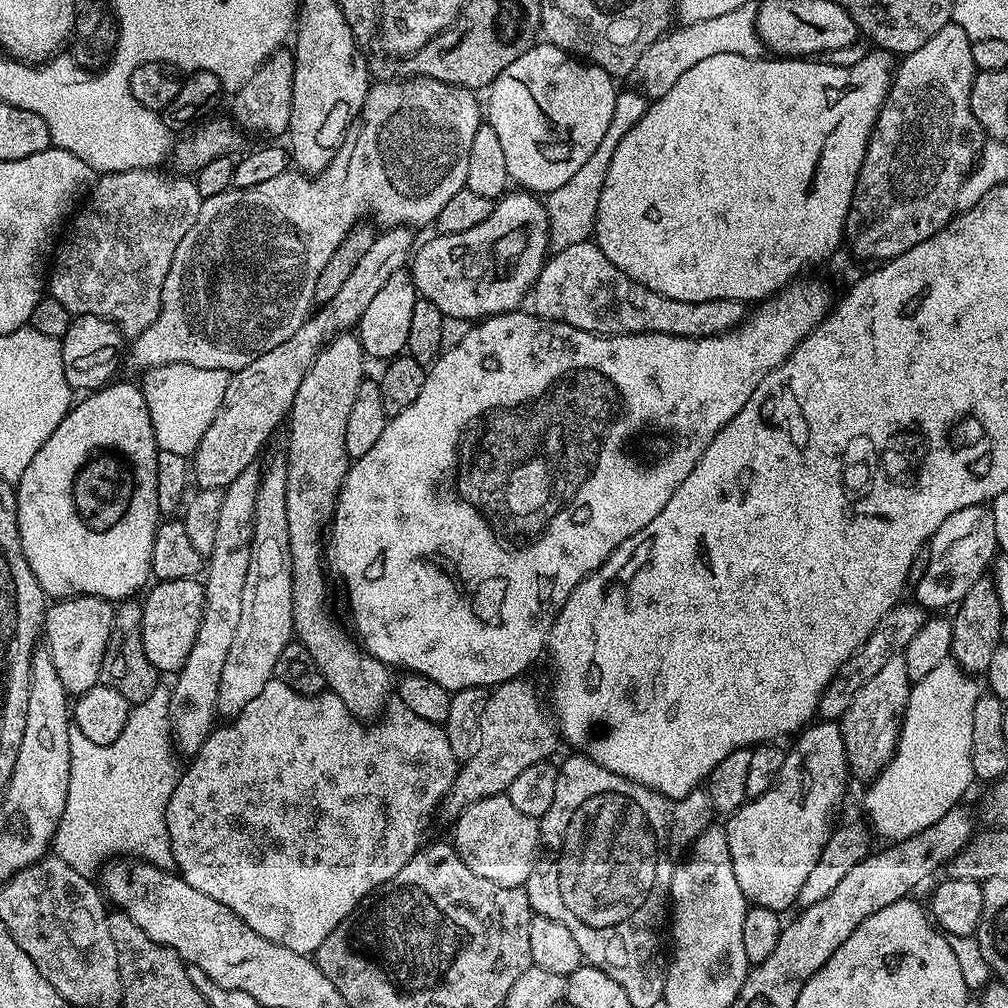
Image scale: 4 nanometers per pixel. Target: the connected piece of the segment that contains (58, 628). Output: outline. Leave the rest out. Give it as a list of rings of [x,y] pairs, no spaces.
[[[65,596],[47,605],[42,640],[69,697],[77,698],[101,683],[100,671],[116,617],[113,601],[97,596]]]

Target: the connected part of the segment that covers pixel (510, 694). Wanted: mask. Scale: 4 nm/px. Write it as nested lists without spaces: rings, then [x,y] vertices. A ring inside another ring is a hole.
[[[528,678],[507,680],[505,684],[497,684],[489,691],[486,710],[482,710],[482,744],[478,746],[478,752],[474,758],[463,761],[459,765],[454,782],[442,801],[442,812],[449,818],[455,818],[465,812],[470,804],[478,802],[482,798],[490,798],[507,793],[510,782],[522,774],[522,770],[534,766],[538,762],[552,758],[556,752],[556,740],[558,741],[558,728],[550,719],[549,713],[540,705],[540,696],[536,693],[534,685]]]

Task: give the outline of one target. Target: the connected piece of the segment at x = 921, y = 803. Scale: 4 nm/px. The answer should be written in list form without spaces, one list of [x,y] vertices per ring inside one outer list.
[[[955,660],[942,662],[935,670],[930,670],[926,678],[915,681],[908,705],[904,711],[904,724],[900,727],[900,741],[896,747],[896,755],[877,774],[875,780],[867,785],[864,792],[864,812],[871,831],[884,842],[905,840],[926,826],[934,826],[951,808],[957,807],[960,800],[974,784],[972,759],[970,758],[970,742],[974,726],[974,702],[982,695],[982,684],[975,675],[964,672]]]

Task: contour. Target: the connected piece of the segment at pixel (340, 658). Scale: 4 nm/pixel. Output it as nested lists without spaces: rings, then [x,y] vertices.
[[[341,332],[340,335],[326,345],[326,347],[318,354],[318,358],[314,358],[314,362],[310,366],[310,370],[306,370],[306,378],[302,378],[302,386],[298,386],[298,394],[294,394],[294,402],[292,403],[292,411],[286,417],[286,428],[288,426],[288,452],[286,451],[286,459],[288,462],[288,474],[286,480],[286,518],[290,525],[290,562],[292,563],[292,577],[294,578],[294,614],[292,615],[292,626],[294,636],[299,643],[306,646],[306,650],[310,650],[310,654],[314,657],[314,662],[318,662],[318,670],[322,670],[322,678],[324,679],[327,691],[333,692],[338,698],[342,698],[342,702],[346,706],[346,710],[350,710],[350,714],[354,714],[359,720],[372,722],[383,713],[386,705],[389,703],[390,695],[388,691],[393,691],[394,676],[390,671],[389,665],[382,663],[378,658],[374,658],[369,652],[365,652],[363,647],[354,639],[353,633],[347,627],[340,628],[338,621],[332,617],[332,608],[328,605],[328,576],[324,573],[324,564],[326,568],[326,533],[329,531],[332,523],[332,516],[336,512],[336,499],[340,493],[340,487],[344,485],[344,479],[348,473],[348,465],[350,463],[346,454],[346,421],[350,418],[350,406],[354,406],[354,398],[358,395],[358,386],[366,379],[364,372],[364,363],[366,357],[364,348],[360,345],[359,335],[352,332]]]

